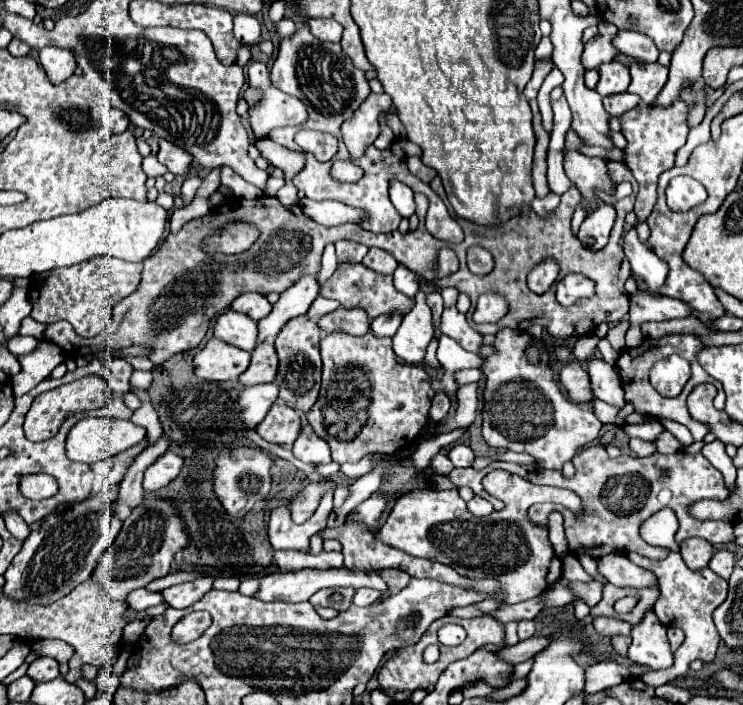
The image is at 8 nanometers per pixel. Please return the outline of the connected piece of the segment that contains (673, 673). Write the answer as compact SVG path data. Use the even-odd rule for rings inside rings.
M627 553L629 561L633 561L635 565L651 571L659 585L661 585L661 597L657 599L653 611L655 615L659 617L659 621L665 625L665 627L679 627L683 629L685 633L685 641L683 645L675 651L675 663L665 669L665 671L645 671L641 675L637 675L637 679L641 679L645 685L651 685L651 687L659 687L659 685L665 685L667 681L679 677L679 675L685 675L689 671L689 663L695 661L695 659L701 659L703 663L711 663L715 659L715 651L721 643L721 637L715 629L715 623L711 619L711 613L715 611L715 607L719 607L725 597L727 597L727 581L717 577L711 569L701 569L701 571L691 571L679 553L669 553L665 559L661 561L653 561L653 559L647 559L647 557L641 557L637 553Z

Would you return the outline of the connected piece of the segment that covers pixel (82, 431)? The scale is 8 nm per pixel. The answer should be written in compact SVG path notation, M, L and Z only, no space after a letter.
M87 417L81 419L67 437L67 457L71 461L79 463L95 463L101 459L115 457L117 453L137 445L145 437L145 429L139 425L133 425L131 421L123 419L101 419L101 417Z

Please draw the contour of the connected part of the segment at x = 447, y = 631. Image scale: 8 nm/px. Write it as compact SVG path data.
M443 625L437 633L439 643L447 647L455 647L461 644L466 638L466 631L459 625Z

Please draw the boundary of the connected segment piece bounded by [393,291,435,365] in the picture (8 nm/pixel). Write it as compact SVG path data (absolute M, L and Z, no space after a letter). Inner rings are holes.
M419 291L415 297L415 307L403 317L399 331L393 337L393 351L407 363L419 365L427 351L427 345L435 337L433 319L429 313L429 305L425 303L425 293Z

